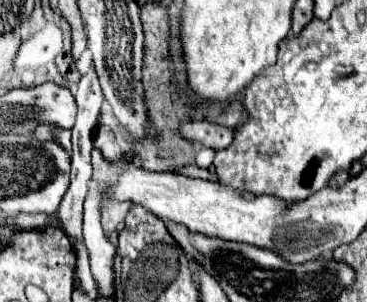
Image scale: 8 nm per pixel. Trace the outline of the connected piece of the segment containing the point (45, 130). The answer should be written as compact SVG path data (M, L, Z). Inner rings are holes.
M39 124L39 128L35 128L33 136L35 136L37 140L41 140L41 142L49 142L49 140L55 142L55 138L53 138L53 134L51 134L53 128L57 128L57 126L55 126L55 124Z

